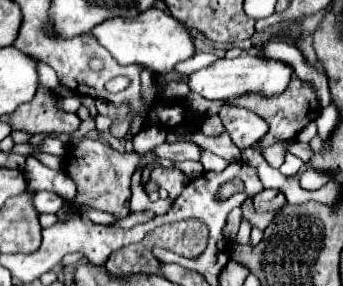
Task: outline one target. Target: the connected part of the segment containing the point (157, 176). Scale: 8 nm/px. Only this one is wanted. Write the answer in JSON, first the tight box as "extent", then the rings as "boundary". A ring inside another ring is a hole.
{"extent":[151,165,189,199],"boundary":[[[157,165],[151,169],[151,181],[167,189],[169,199],[175,199],[179,195],[179,181],[189,181],[189,179],[179,169],[163,169],[161,165]]]}

